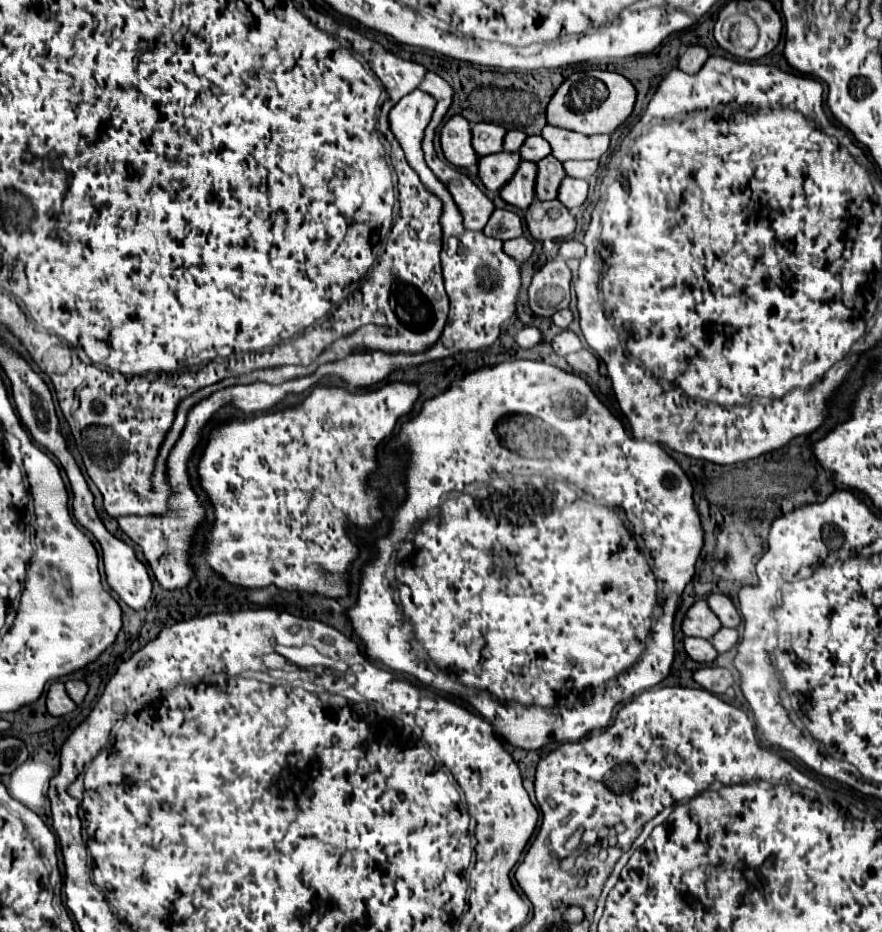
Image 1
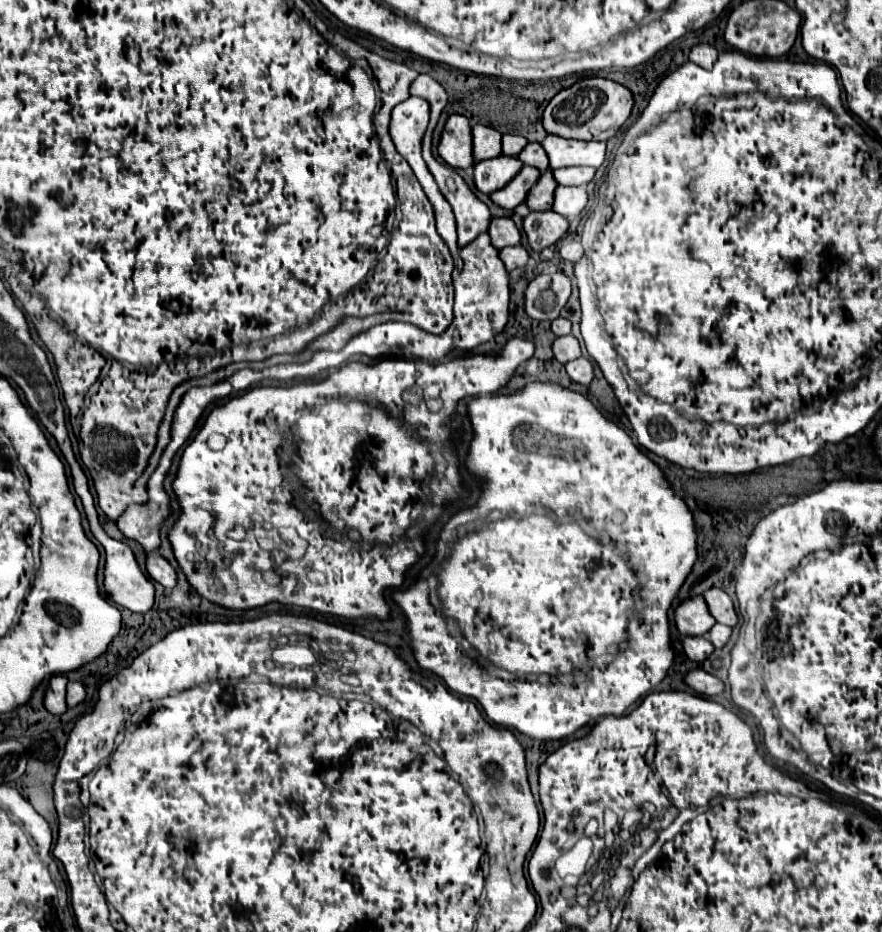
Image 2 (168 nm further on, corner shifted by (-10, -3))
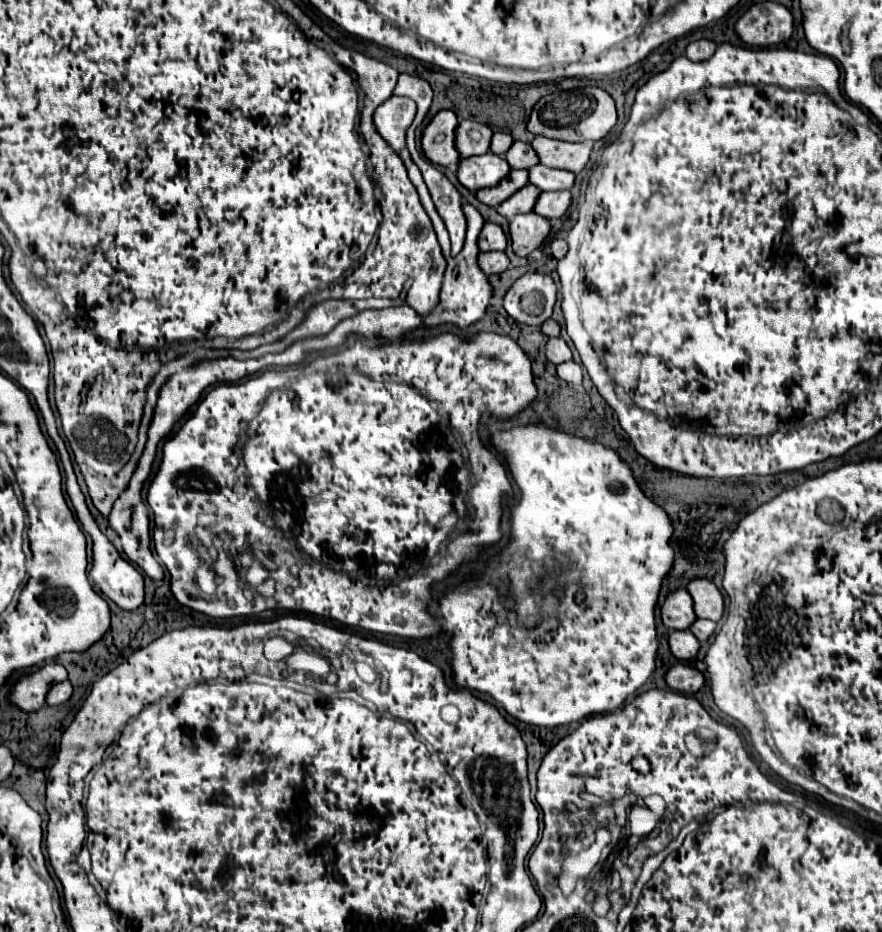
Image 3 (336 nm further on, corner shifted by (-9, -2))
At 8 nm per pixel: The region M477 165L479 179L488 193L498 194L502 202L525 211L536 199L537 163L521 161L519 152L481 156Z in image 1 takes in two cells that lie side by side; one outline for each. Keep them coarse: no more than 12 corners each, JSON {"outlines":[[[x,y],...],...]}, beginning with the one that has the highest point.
{"outlines":[[[519,152],[479,157],[478,176],[488,193],[514,176]],[[521,161],[499,190],[502,202],[527,210],[535,196],[537,163]]]}

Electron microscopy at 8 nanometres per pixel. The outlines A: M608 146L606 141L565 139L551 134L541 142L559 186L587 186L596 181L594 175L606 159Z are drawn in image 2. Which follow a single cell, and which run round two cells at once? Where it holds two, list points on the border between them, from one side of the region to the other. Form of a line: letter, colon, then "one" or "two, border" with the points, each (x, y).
A: two, border (553, 170), (573, 165), (594, 166), (598, 170)

